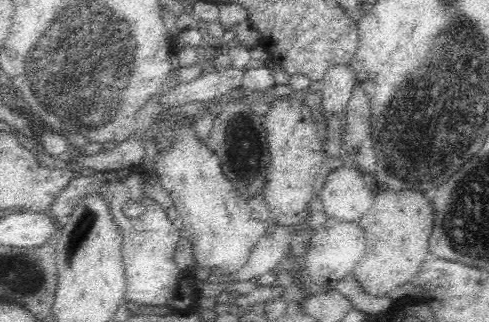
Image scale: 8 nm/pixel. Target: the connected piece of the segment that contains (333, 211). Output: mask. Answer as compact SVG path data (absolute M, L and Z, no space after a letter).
M343 164L330 171L318 197L324 204L328 219L356 222L373 204L373 193L364 182L363 172L354 165Z

